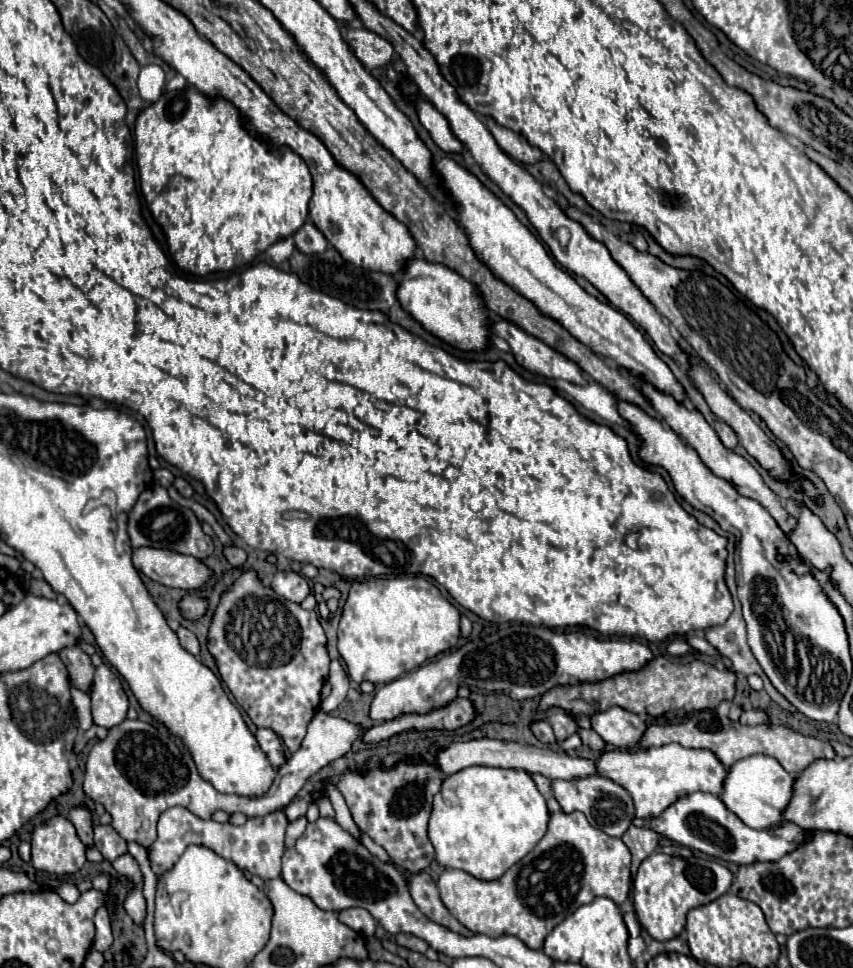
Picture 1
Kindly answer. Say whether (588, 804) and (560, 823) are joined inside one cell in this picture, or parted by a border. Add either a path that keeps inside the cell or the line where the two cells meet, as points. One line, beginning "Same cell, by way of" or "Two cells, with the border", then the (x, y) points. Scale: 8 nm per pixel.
Two cells, with the border (561, 811), (565, 814), (571, 814), (571, 812), (576, 811), (582, 812), (593, 828), (598, 828), (609, 836), (620, 837)

